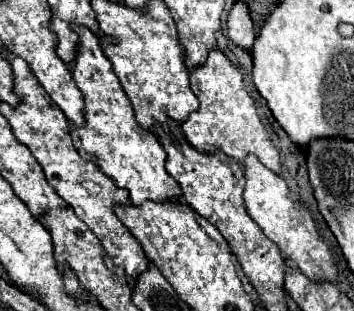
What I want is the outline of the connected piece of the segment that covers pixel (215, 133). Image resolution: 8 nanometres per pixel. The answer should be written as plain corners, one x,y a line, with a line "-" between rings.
214,48
208,54
208,60
200,66
196,66
190,72
190,86
194,96
200,102
200,108
192,112
186,122
180,124
186,140
200,152
208,150
224,150
230,158
236,162
244,162
246,154
256,154
264,166
280,174
280,156
274,144
270,142
270,136
266,128
262,126
254,100
248,96
244,90
244,80
242,74
236,70
236,66
224,56
222,50

